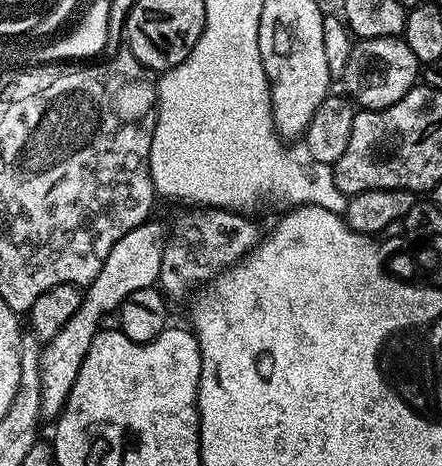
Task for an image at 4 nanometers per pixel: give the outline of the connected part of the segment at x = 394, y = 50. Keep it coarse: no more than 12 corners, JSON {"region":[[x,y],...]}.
{"region":[[396,37],[358,41],[345,82],[366,111],[418,81],[421,65]]}

